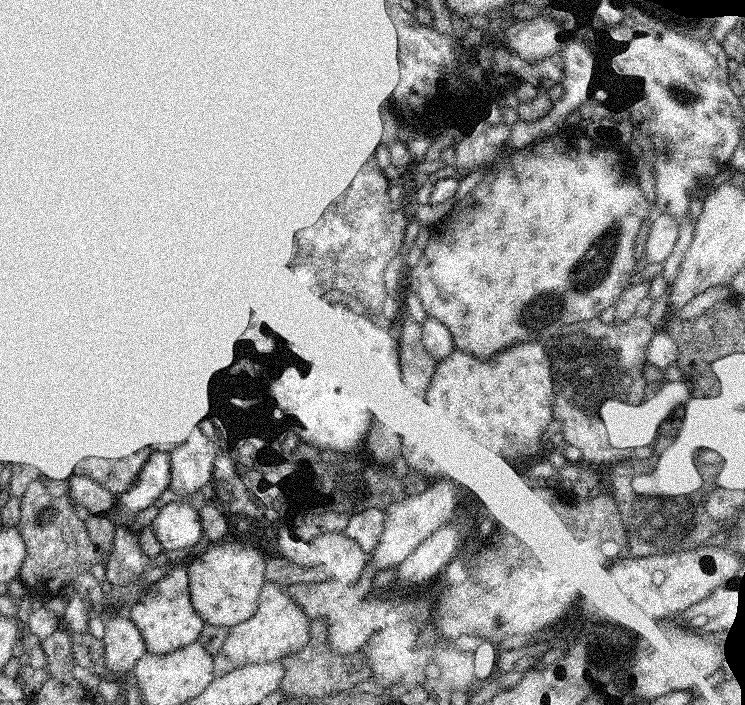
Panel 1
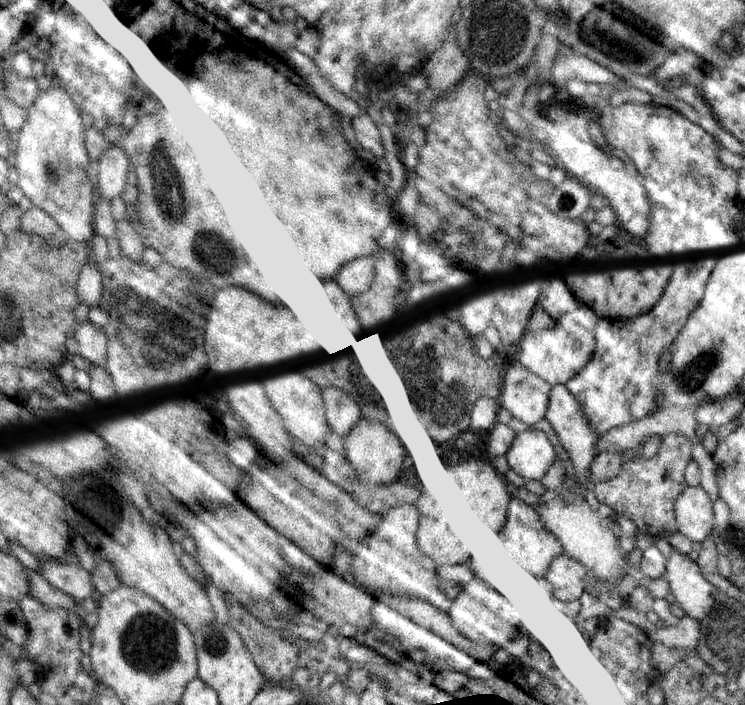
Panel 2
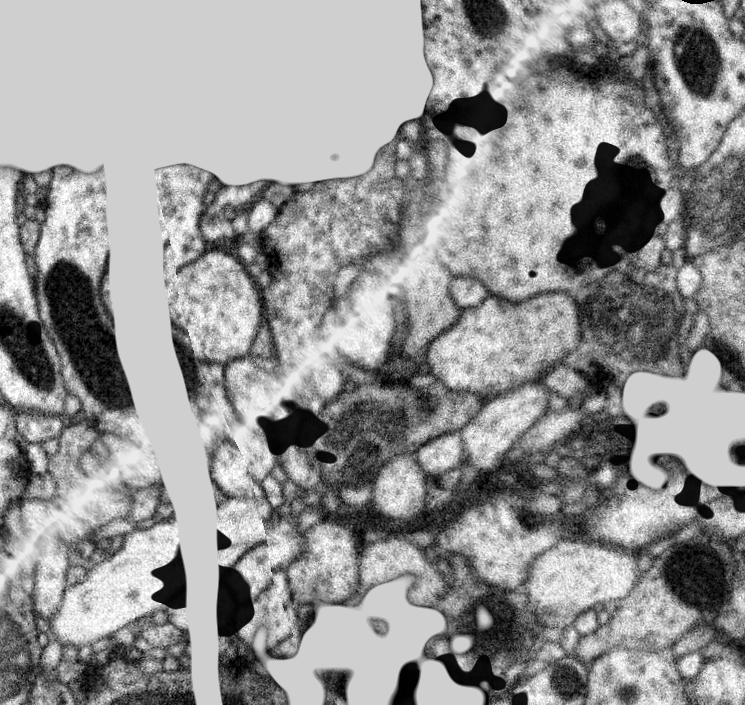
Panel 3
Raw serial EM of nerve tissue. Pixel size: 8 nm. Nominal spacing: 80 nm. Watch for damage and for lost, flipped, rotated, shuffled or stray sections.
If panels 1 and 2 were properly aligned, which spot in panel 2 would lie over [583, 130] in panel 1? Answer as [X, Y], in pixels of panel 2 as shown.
[225, 47]

